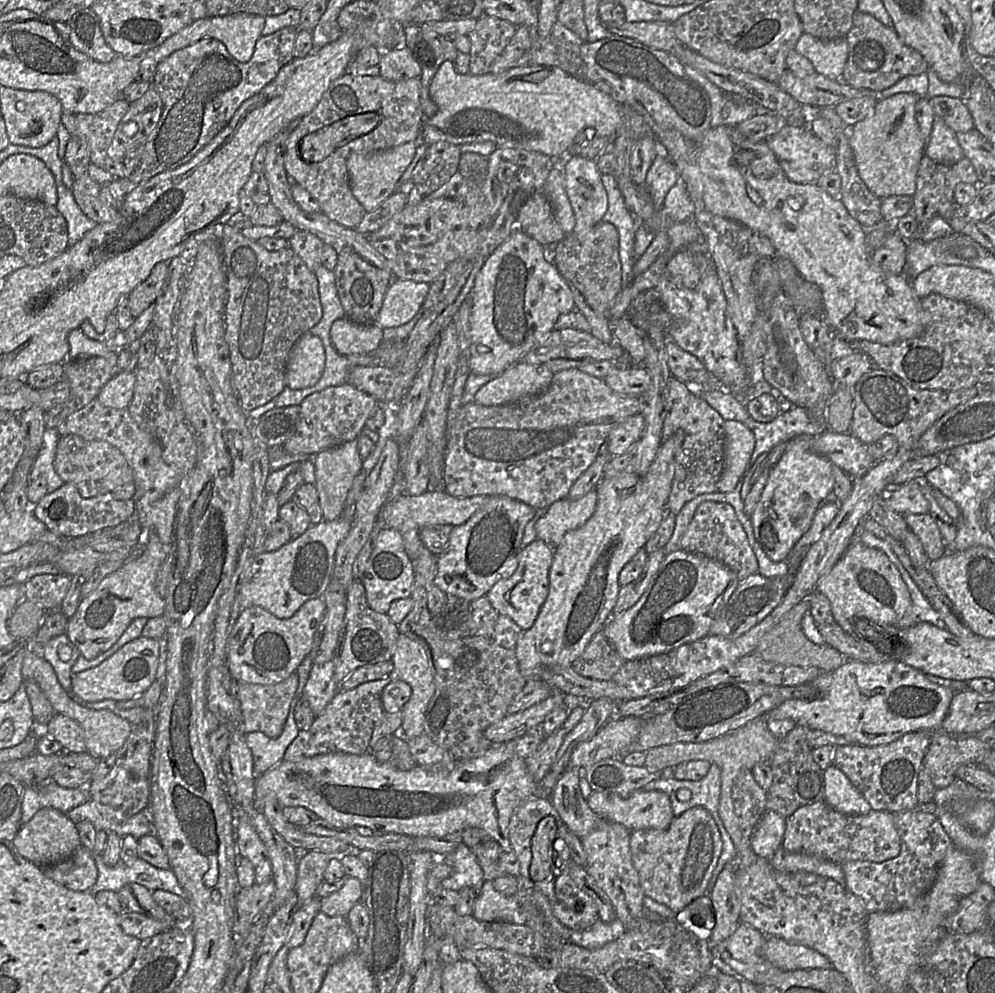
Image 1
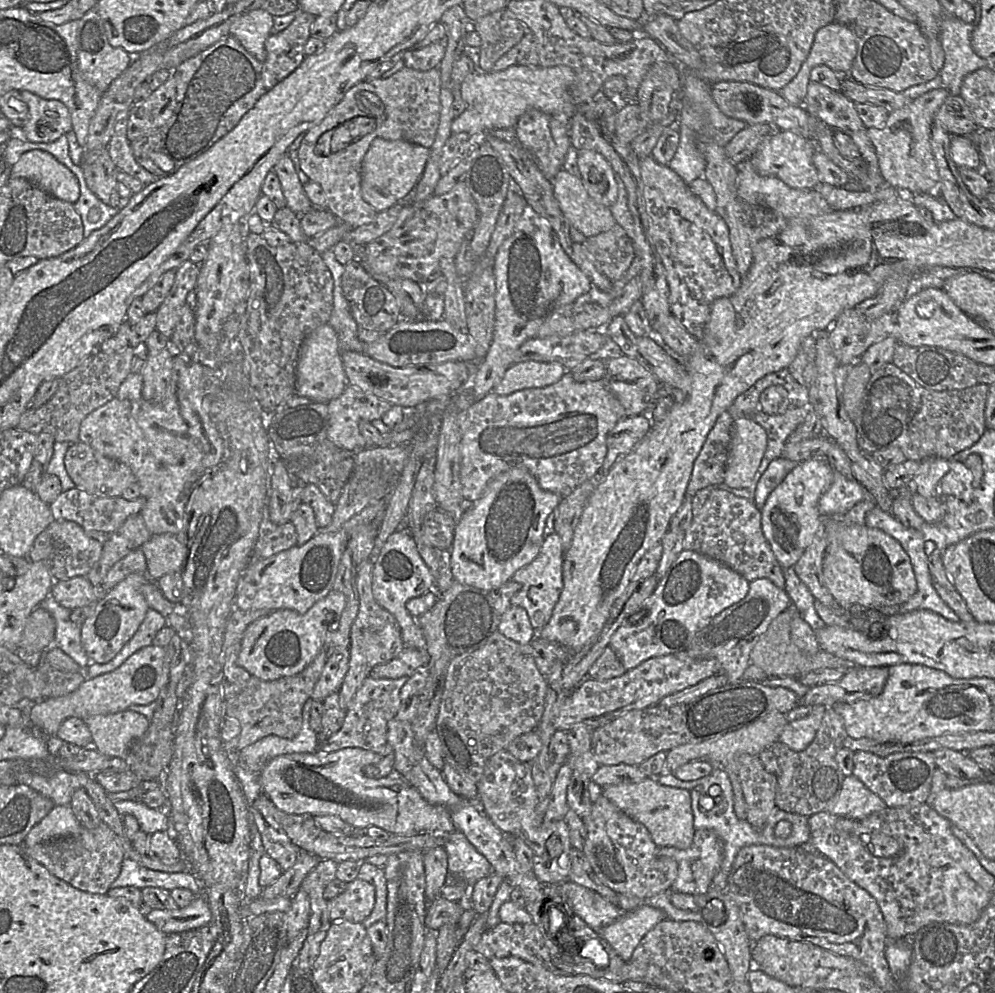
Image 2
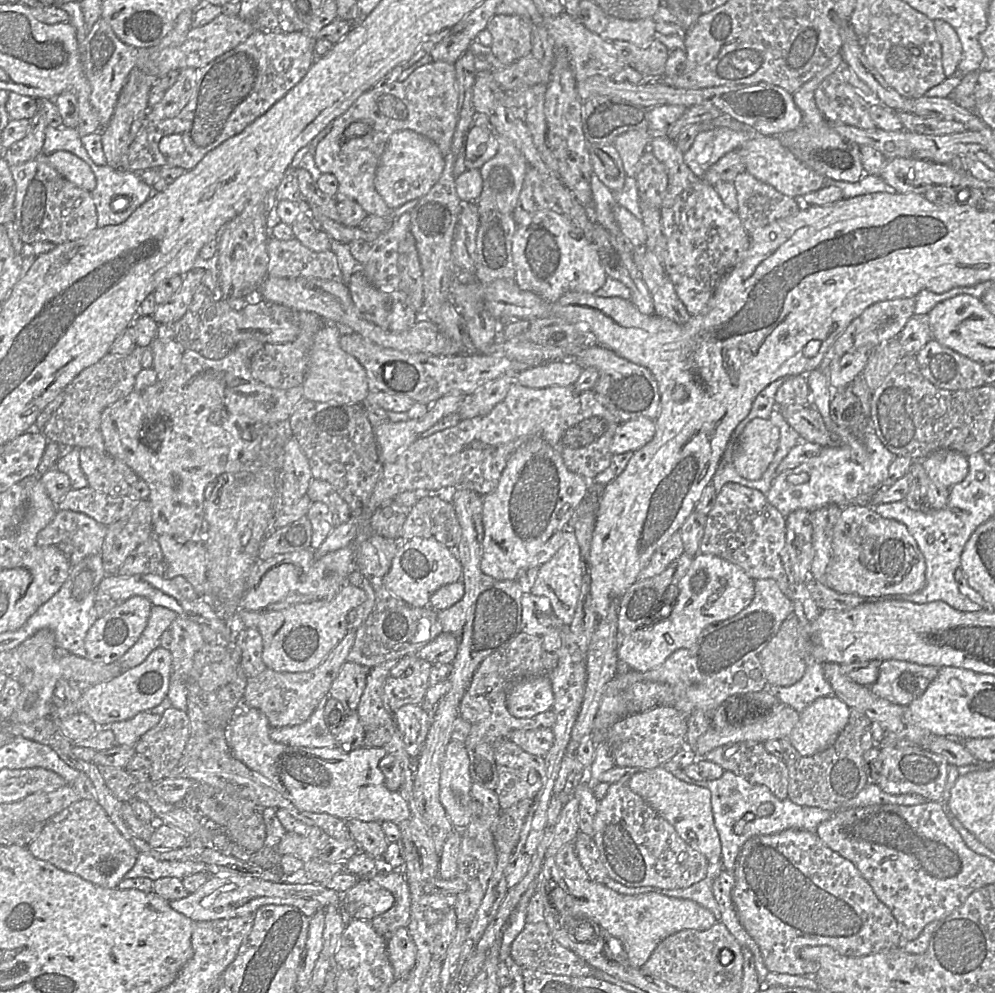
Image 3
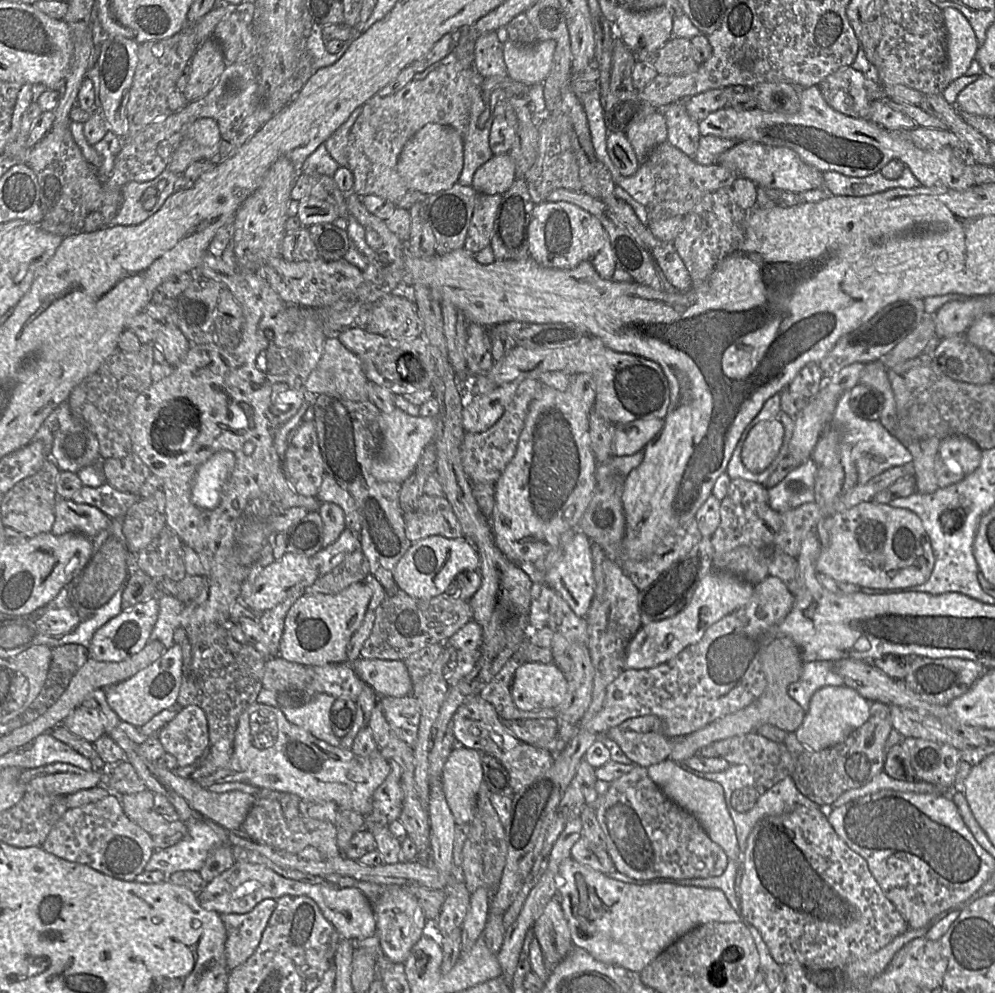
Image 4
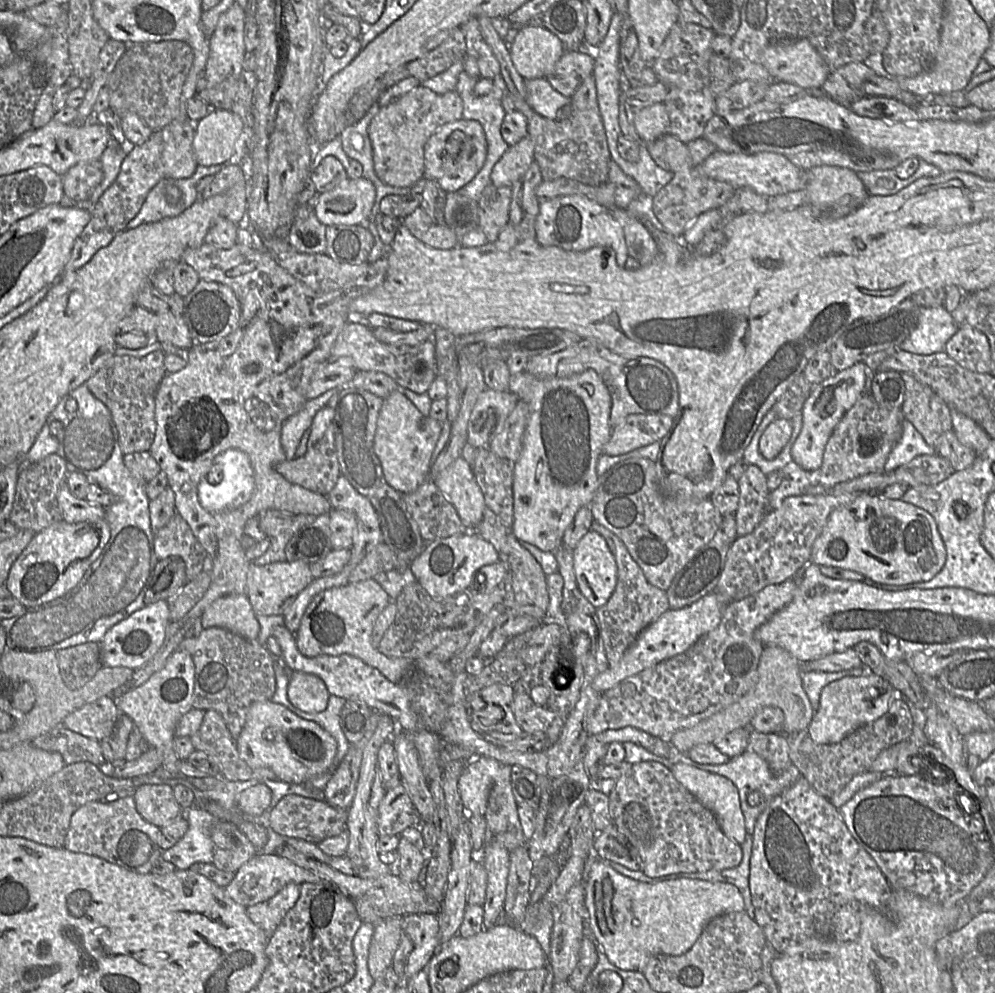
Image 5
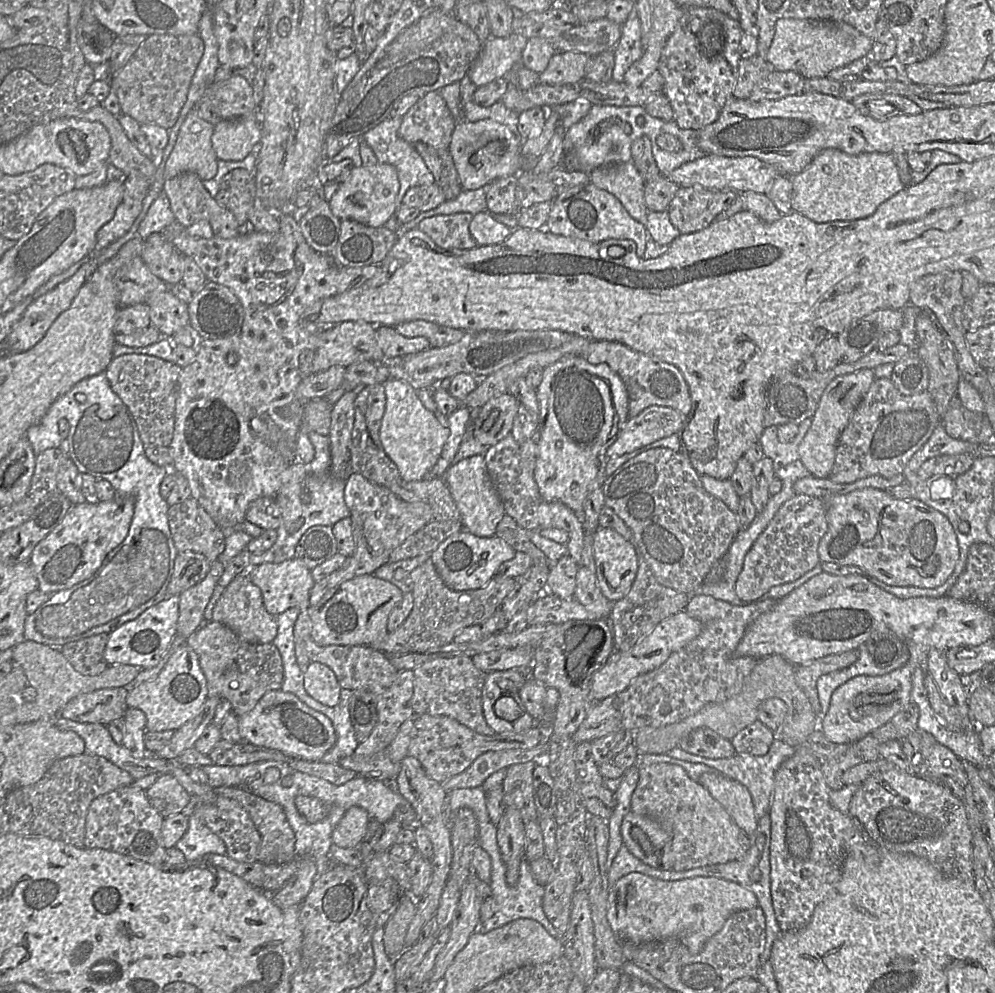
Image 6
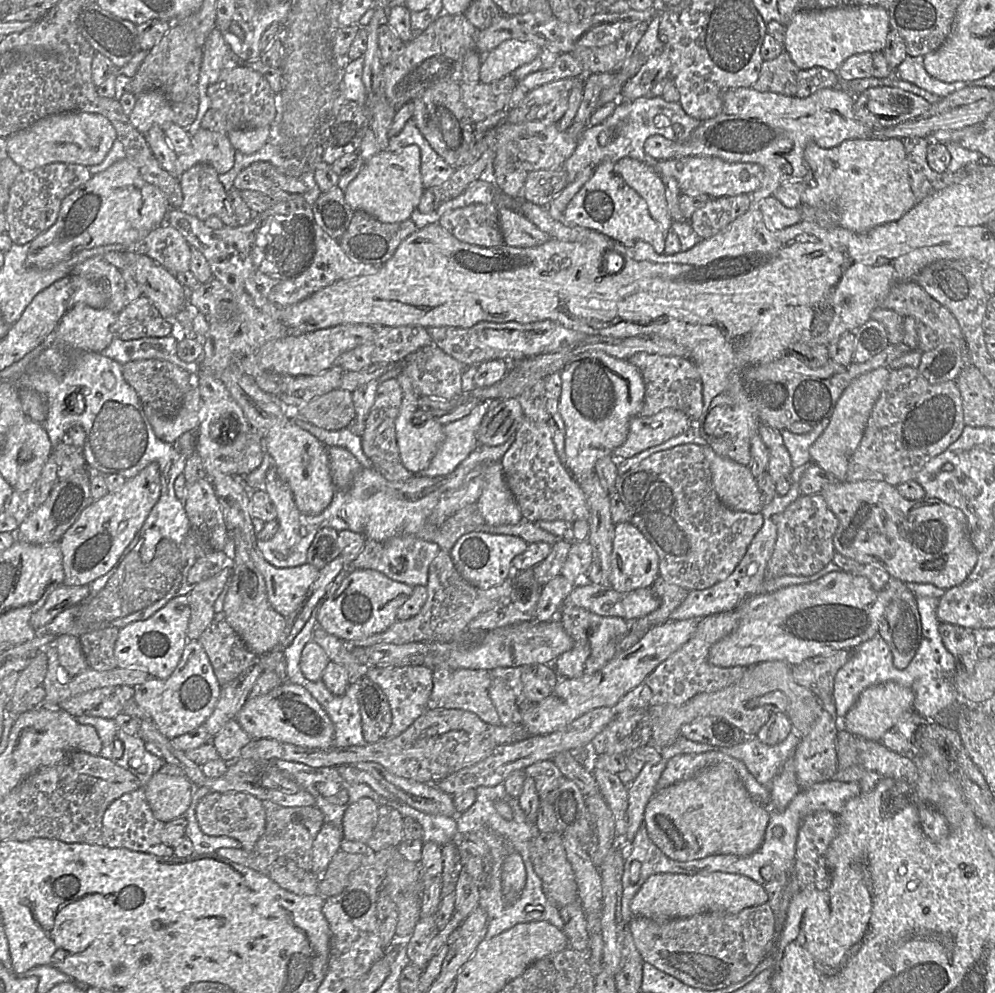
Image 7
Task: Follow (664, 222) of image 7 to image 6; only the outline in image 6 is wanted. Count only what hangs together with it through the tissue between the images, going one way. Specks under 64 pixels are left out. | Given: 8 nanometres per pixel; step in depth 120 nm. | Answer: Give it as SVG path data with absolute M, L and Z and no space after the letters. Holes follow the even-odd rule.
M617 162L600 167L592 171L589 182L613 194L631 217L646 224L649 209L645 203L645 180L633 162Z

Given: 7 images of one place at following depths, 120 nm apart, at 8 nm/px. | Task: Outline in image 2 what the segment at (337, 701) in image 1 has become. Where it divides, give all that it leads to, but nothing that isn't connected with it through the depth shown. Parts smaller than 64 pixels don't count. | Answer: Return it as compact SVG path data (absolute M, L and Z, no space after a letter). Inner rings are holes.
M408 676L398 678L366 678L360 688L355 693L351 701L346 705L345 717L341 728L326 741L321 741L317 751L330 752L337 751L348 747L362 748L380 753L380 748L387 742L388 722L394 718L400 708L402 699L400 690L407 682Z

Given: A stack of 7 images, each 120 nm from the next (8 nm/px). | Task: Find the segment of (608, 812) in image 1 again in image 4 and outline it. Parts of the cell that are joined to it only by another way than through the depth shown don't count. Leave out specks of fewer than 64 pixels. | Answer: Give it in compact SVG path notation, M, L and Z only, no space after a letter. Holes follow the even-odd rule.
M670 758L648 767L648 776L667 798L699 821L711 840L725 851L728 863L730 860L735 860L740 865L741 850L736 836L735 824L726 804L724 789L719 783L700 778L686 771L681 763Z

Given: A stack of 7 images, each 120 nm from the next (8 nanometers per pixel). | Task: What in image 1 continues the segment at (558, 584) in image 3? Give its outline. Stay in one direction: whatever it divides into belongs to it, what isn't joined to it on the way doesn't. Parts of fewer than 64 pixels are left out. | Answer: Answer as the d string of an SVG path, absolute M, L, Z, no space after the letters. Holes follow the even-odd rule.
M542 540L524 546L518 555L518 566L507 578L497 582L485 595L493 608L511 618L523 631L535 622L549 593L549 570L554 557L554 548Z

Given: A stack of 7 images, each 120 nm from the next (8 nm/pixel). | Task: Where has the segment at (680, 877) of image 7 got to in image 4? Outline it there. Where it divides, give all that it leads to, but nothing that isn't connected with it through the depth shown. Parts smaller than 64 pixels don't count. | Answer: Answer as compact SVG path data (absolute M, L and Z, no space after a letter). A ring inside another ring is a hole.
M567 858L559 865L556 876L557 897L565 916L574 947L585 949L594 958L633 972L640 972L662 951L692 929L709 922L741 921L723 891L715 888L681 886L673 883L632 884L615 880L605 872Z

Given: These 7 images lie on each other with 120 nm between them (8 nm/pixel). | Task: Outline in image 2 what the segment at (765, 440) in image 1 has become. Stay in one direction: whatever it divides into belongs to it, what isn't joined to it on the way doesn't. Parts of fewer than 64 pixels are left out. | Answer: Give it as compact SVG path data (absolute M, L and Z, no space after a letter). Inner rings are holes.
M790 407L783 414L768 415L757 411L751 418L761 425L767 434L767 448L759 469L755 474L750 486L744 491L749 495L749 501L754 502L755 490L759 479L767 469L771 461L781 457L784 446L791 433L808 417L809 407Z

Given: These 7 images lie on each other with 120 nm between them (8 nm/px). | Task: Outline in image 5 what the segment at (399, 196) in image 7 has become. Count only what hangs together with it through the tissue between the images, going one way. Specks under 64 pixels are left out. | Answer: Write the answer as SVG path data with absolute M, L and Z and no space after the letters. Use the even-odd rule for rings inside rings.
M363 176L342 179L334 188L318 192L317 202L312 207L315 215L326 226L331 225L361 225L367 227L376 200L376 188L372 182Z

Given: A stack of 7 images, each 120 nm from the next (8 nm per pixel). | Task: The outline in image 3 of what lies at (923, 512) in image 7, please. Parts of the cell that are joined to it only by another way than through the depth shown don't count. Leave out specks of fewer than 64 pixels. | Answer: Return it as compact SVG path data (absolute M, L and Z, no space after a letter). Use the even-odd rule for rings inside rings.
M854 503L842 509L833 526L831 560L825 574L828 587L841 594L875 598L914 594L925 581L924 556L904 524L880 516L869 504Z

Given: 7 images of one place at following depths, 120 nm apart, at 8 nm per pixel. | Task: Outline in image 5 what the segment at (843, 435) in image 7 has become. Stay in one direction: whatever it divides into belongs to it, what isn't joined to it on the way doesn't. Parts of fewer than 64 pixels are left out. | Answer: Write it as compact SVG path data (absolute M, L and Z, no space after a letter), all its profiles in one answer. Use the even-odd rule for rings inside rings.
M858 362L833 374L821 383L813 386L805 400L801 414L803 424L799 436L791 449L792 461L806 471L819 470L823 462L825 446L844 414L867 392L868 370L865 364Z

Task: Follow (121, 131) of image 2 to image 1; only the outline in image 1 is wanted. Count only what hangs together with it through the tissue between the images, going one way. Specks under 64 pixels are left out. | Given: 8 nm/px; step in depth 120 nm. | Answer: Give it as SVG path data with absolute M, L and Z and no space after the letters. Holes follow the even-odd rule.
M120 99L98 113L63 112L61 116L61 125L70 135L87 143L91 164L119 178L125 178L124 164L112 159L108 148L129 105L125 99Z

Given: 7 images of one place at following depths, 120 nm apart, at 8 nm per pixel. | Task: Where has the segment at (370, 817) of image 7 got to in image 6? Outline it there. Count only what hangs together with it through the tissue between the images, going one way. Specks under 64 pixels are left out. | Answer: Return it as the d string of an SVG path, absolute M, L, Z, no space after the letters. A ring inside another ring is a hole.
M359 806L350 807L340 819L332 834L332 845L355 848L362 841L370 822L367 811Z

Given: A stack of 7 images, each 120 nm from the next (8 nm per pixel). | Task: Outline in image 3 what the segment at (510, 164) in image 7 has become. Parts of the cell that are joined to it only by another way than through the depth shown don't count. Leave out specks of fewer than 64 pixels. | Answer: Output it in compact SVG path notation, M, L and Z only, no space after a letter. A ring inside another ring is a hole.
M412 130L393 133L380 158L374 186L391 210L412 199L420 199L438 182L445 166L445 158L438 145Z

